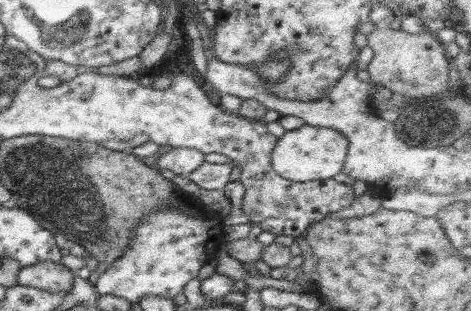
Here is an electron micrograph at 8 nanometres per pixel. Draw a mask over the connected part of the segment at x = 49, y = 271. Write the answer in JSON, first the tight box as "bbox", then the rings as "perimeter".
{"bbox":[17,261,74,292],"perimeter":[[[41,261],[22,266],[17,277],[19,285],[47,292],[69,292],[74,284],[74,273],[60,262]]]}

